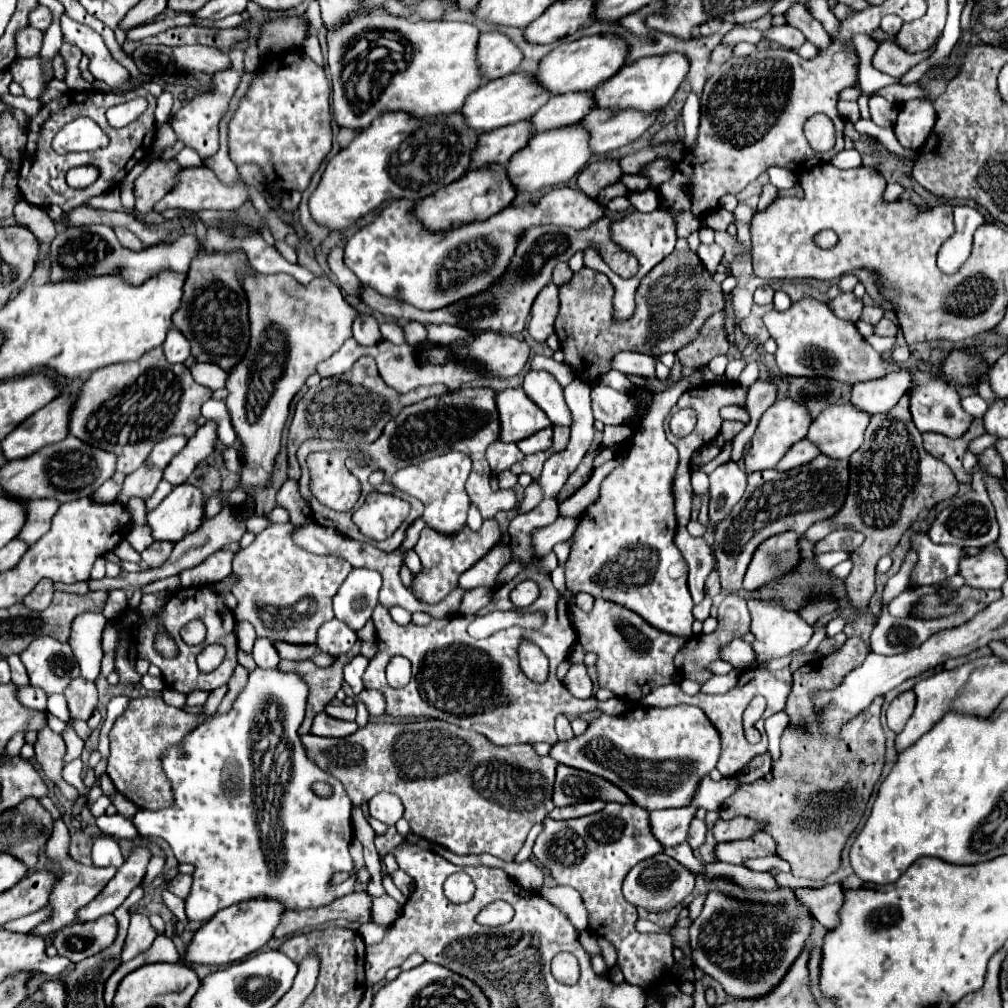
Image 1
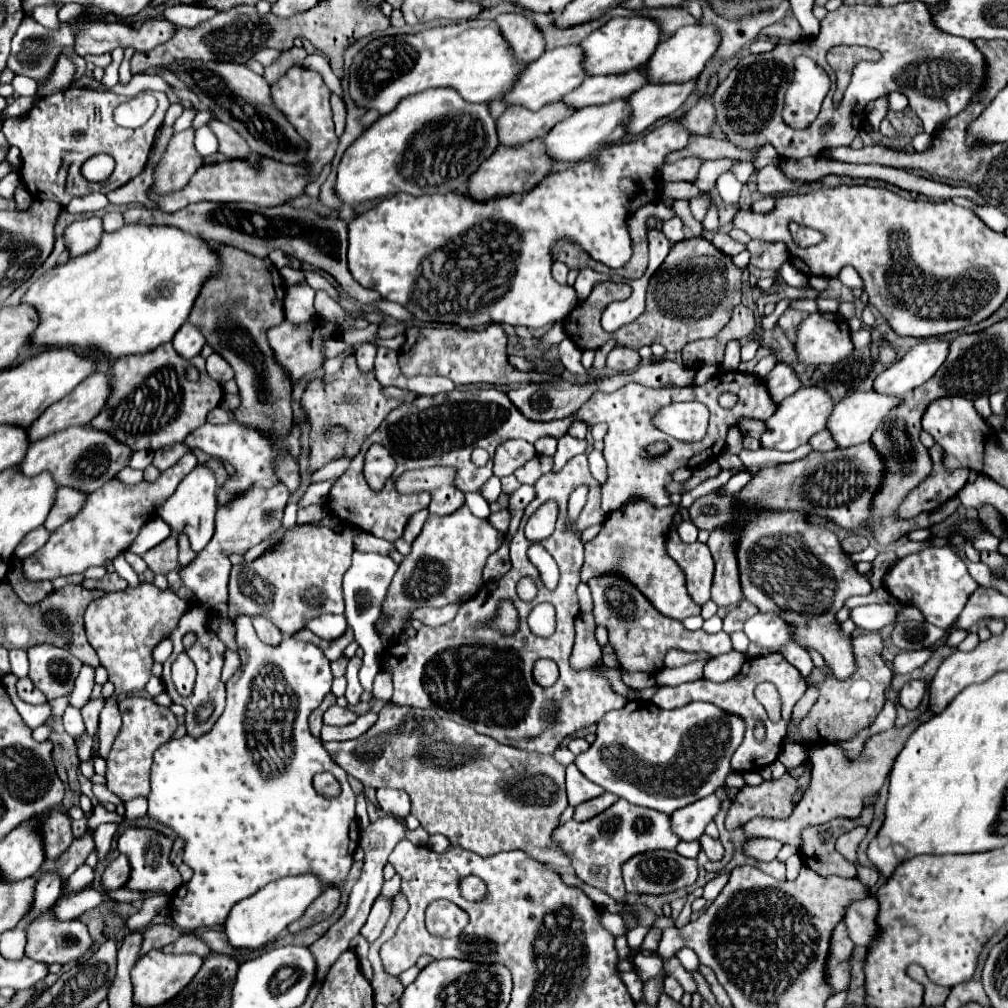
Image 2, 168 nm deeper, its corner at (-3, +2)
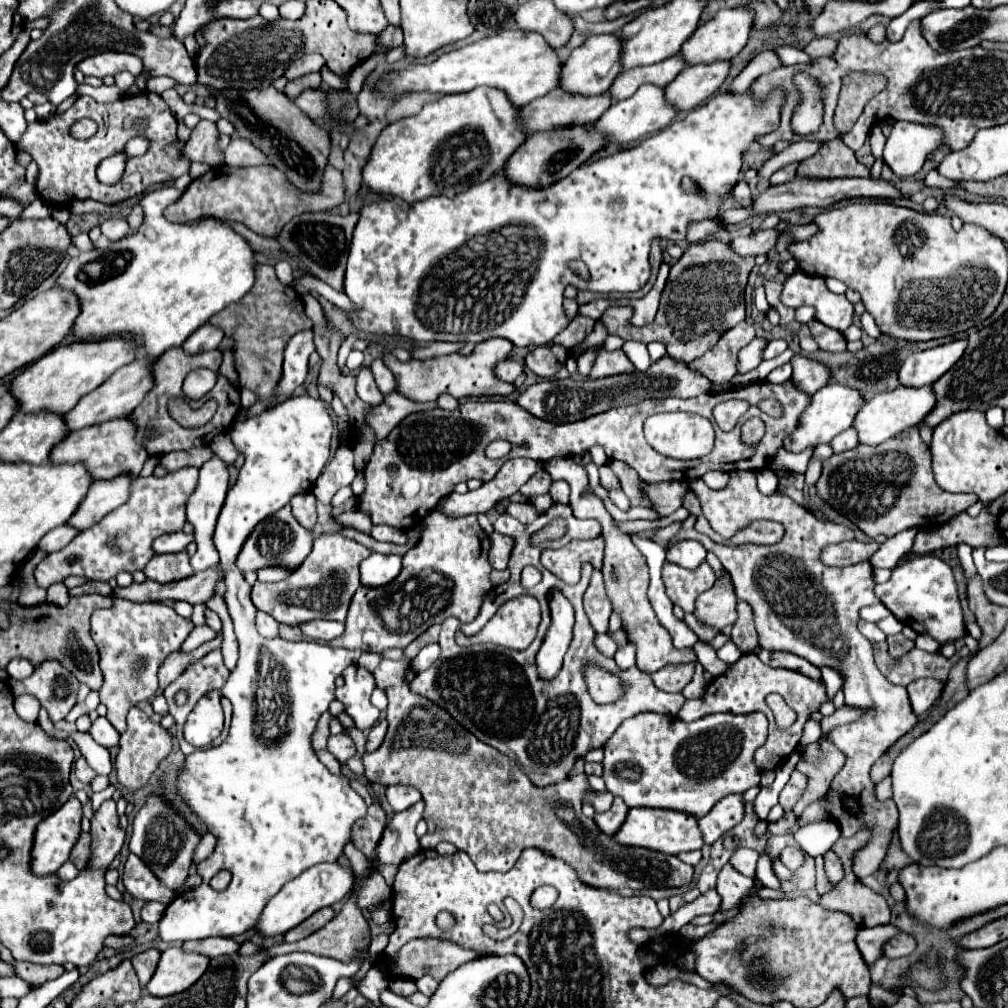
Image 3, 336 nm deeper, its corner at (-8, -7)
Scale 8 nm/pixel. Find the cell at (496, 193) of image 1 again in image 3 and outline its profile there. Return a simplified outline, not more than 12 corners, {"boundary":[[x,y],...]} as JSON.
{"boundary":[[588,126],[536,132],[508,158],[516,186],[552,186],[600,142]]}

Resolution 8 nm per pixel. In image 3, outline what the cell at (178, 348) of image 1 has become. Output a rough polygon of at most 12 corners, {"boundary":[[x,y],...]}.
{"boundary":[[204,324],[188,342],[188,354],[216,350],[224,334],[220,328]]}

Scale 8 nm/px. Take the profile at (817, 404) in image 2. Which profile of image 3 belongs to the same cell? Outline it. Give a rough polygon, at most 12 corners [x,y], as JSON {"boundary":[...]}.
{"boundary":[[826,384],[784,438],[788,452],[828,444],[852,426],[862,398]]}

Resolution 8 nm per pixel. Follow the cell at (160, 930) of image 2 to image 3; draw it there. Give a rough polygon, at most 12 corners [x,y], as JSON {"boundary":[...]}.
{"boundary":[[150,948],[132,956],[142,986],[156,970],[160,950]]}

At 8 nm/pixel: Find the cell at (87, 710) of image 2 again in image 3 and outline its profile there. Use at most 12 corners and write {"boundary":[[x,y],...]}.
{"boundary":[[102,716],[92,722],[90,736],[104,748],[118,746],[120,734]]}

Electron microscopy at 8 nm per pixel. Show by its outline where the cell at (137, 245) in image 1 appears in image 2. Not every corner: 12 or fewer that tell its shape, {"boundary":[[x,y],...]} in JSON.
{"boundary":[[109,211],[101,217],[105,231],[123,227],[121,211]]}

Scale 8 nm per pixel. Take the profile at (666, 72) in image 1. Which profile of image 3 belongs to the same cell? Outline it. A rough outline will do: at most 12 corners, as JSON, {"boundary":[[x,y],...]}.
{"boundary":[[720,10],[680,48],[686,66],[732,60],[752,12]]}

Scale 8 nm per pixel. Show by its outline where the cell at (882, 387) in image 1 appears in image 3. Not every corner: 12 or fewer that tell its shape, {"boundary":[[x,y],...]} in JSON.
{"boundary":[[966,340],[914,352],[898,370],[898,384],[922,388],[944,376]]}

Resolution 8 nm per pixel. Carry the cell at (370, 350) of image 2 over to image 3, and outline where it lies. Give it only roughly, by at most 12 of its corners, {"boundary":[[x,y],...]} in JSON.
{"boundary":[[368,366],[358,372],[356,392],[372,406],[378,406],[380,394],[374,374]]}

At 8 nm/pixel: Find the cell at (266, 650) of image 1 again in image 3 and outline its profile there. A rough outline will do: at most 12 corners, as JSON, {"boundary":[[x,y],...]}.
{"boundary":[[268,614],[256,616],[256,628],[264,638],[276,638],[280,624]]}

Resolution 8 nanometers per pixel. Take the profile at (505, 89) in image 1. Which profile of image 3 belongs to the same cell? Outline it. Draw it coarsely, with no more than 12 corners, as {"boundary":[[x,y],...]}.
{"boundary":[[590,36],[562,62],[558,88],[598,96],[622,72],[620,40]]}

